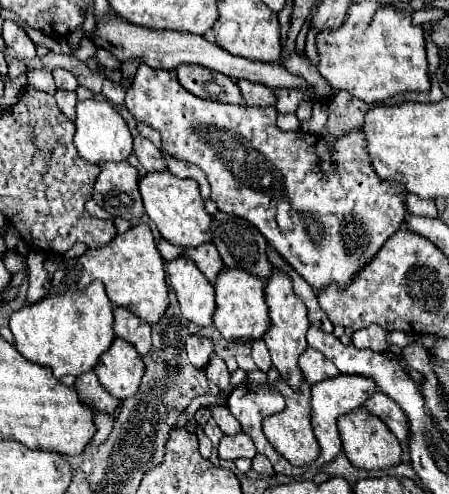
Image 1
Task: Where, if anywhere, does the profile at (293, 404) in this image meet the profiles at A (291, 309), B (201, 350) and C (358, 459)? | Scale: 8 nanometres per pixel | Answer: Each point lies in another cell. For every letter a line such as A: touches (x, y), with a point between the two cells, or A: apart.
A: touches (290, 385)
B: apart
C: apart

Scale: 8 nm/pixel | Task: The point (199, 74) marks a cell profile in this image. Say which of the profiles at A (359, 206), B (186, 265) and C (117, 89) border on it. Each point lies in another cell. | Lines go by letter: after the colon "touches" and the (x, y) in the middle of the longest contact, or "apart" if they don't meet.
A: touches (200, 97)
B: apart
C: apart

